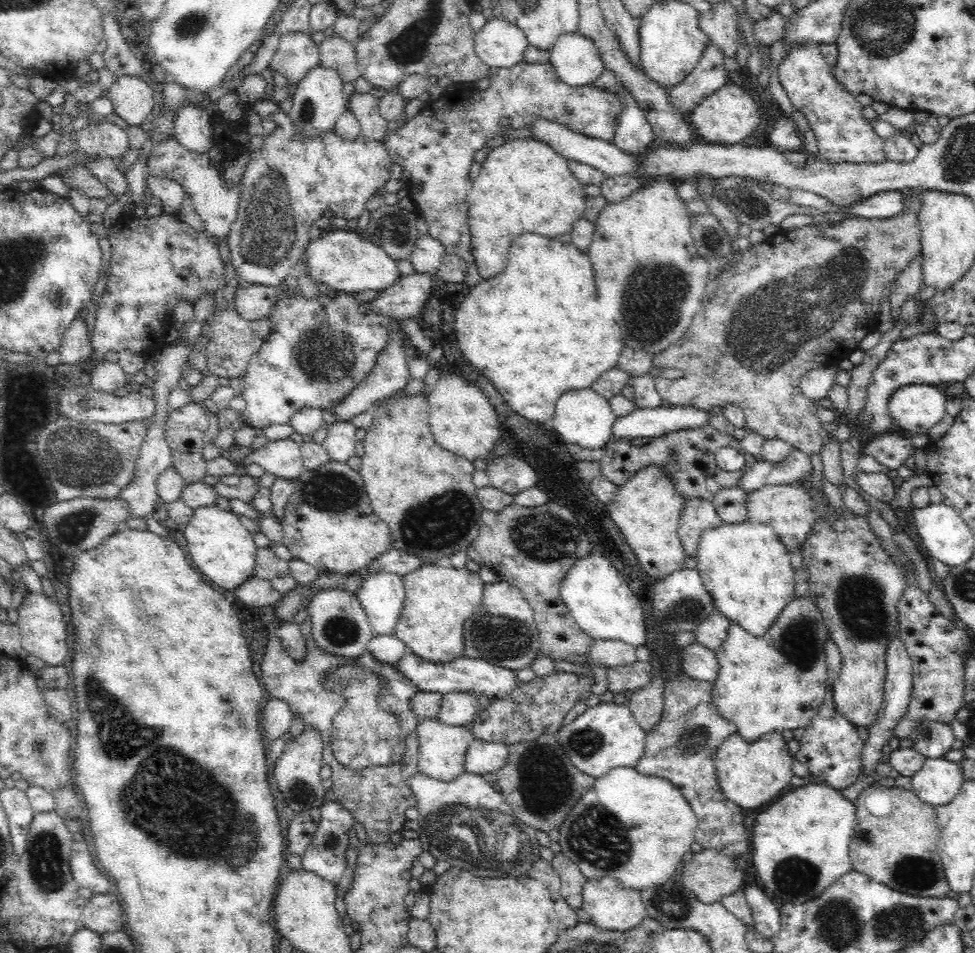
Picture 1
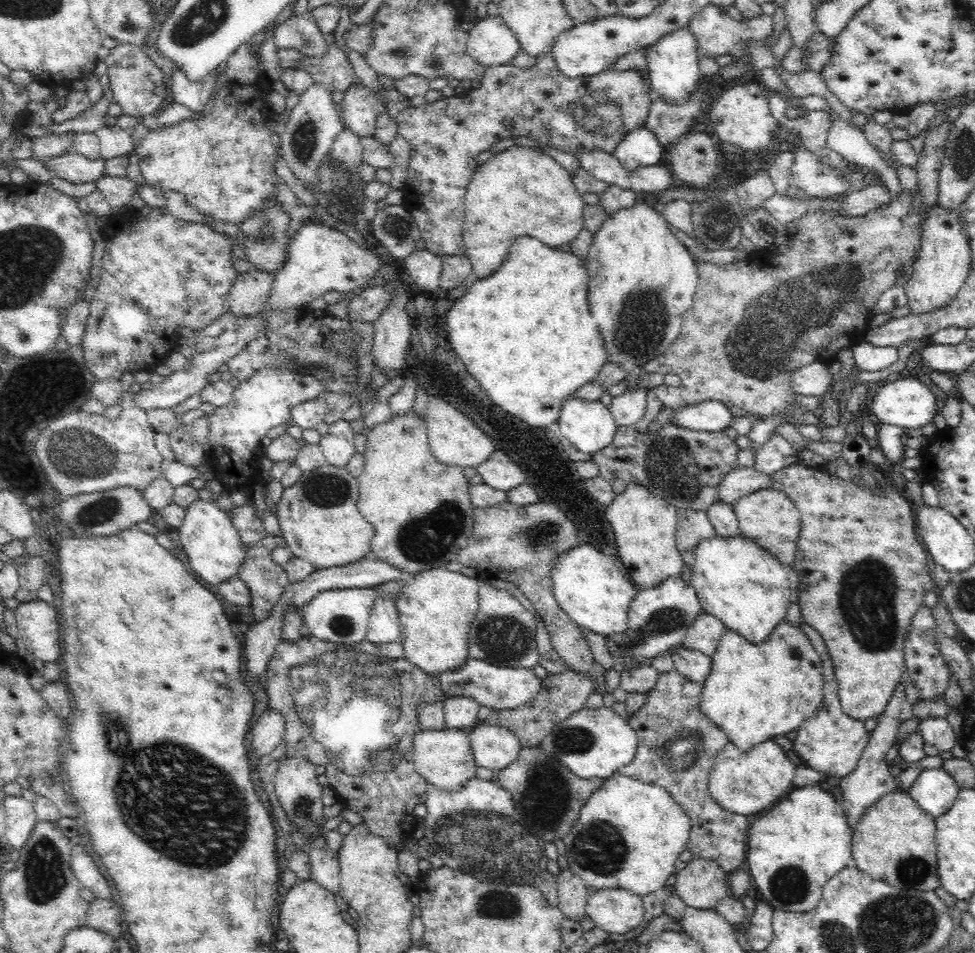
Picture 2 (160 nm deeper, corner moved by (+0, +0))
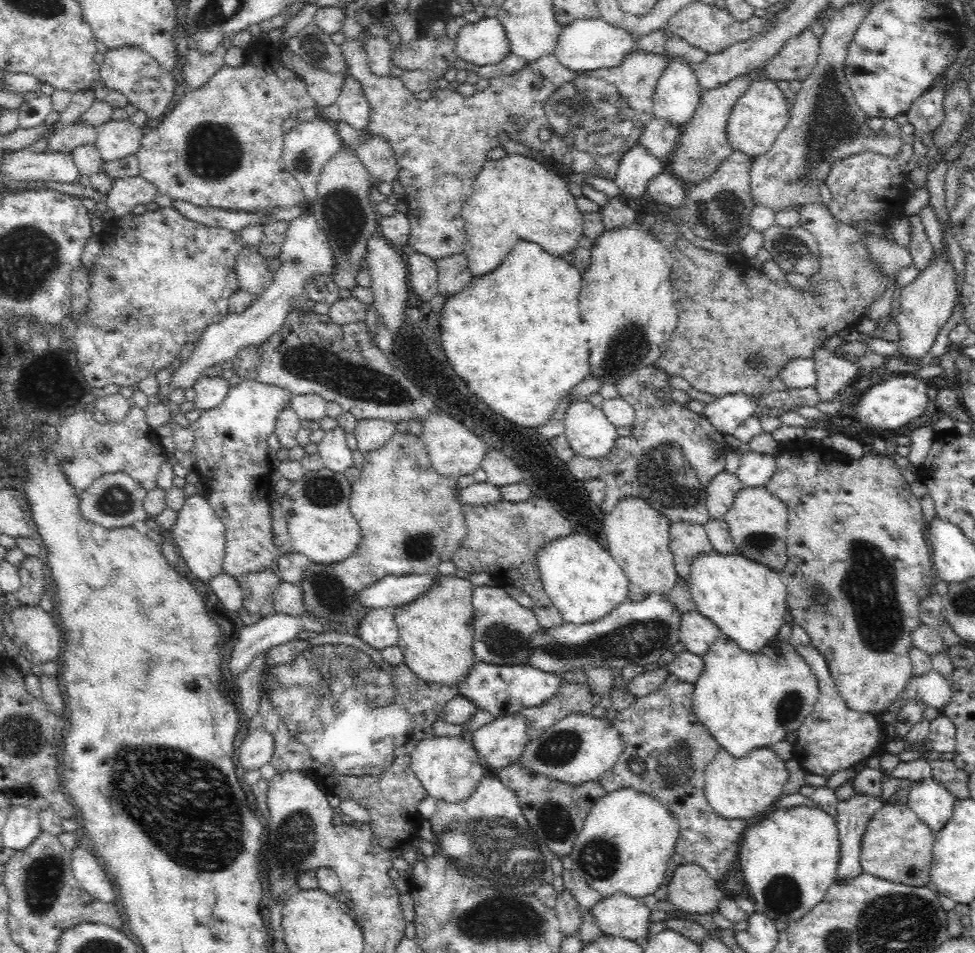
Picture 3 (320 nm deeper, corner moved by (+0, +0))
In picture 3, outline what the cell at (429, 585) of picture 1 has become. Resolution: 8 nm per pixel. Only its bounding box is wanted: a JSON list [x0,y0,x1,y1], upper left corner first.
[391,575,476,686]

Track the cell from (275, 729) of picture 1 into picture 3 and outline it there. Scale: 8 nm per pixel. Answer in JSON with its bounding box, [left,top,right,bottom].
[238,727,274,772]

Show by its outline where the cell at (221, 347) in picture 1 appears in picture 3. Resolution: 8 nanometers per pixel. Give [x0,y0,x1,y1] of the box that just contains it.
[254,314,448,425]

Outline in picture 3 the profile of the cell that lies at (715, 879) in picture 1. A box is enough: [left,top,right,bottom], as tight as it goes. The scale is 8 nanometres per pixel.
[665,864,727,915]

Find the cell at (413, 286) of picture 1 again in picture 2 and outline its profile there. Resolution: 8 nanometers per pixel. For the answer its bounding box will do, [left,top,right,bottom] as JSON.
[346,285,392,323]

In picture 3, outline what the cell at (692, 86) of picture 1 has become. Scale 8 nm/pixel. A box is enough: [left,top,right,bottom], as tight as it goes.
[637,118,681,164]

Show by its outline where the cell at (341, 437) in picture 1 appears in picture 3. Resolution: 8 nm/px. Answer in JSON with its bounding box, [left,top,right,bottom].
[317,428,353,473]

